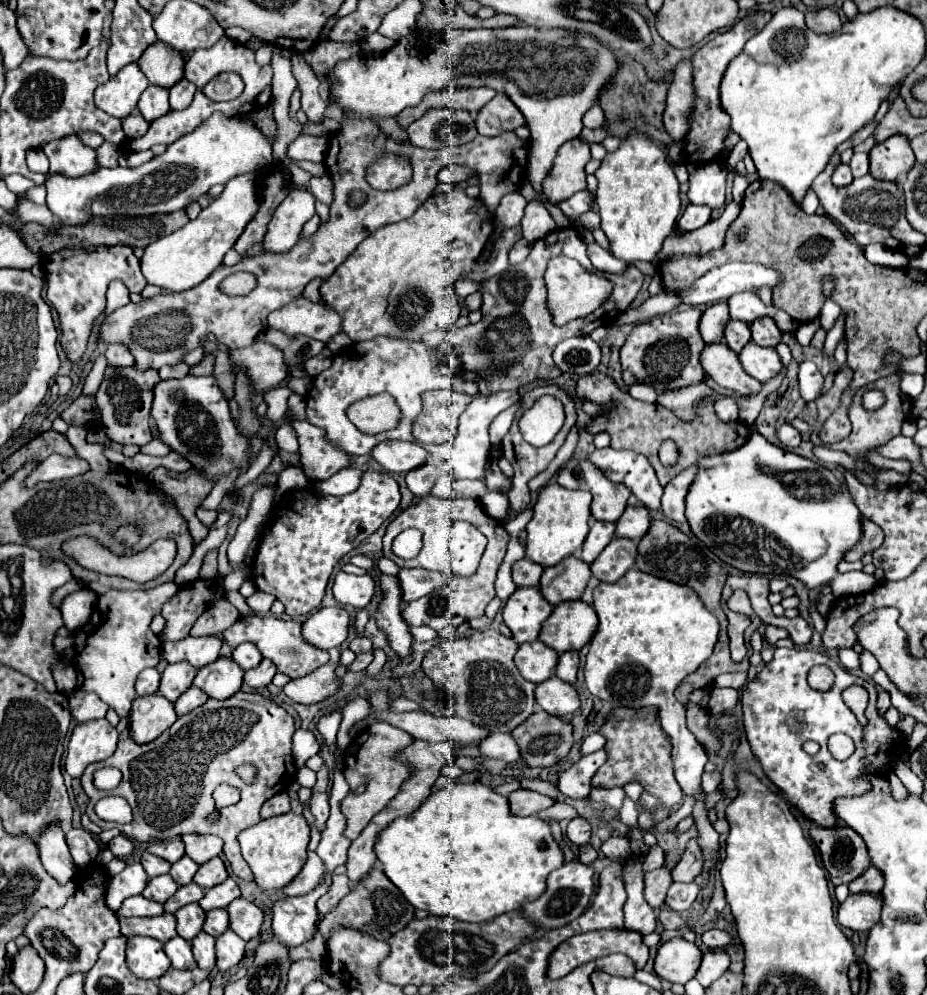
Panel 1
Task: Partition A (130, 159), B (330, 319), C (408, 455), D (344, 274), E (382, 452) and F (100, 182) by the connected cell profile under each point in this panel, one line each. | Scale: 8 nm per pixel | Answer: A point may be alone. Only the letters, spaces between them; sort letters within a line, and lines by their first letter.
A
B
C E
D
F

